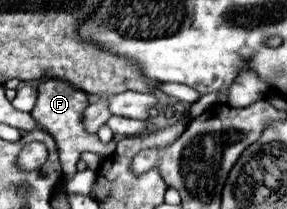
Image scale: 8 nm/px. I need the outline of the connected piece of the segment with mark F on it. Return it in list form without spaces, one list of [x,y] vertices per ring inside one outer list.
[[[50,78],[50,80],[42,80],[38,86],[38,100],[32,108],[32,118],[46,130],[50,132],[54,138],[56,138],[56,144],[58,144],[58,150],[60,150],[60,162],[62,162],[62,172],[64,172],[64,178],[70,180],[74,174],[76,174],[76,162],[80,160],[80,154],[82,152],[94,152],[98,156],[110,156],[116,148],[116,140],[112,142],[102,142],[96,134],[90,134],[86,132],[84,124],[82,124],[82,118],[84,118],[84,110],[88,108],[90,100],[88,100],[88,94],[80,88],[74,88],[70,82],[66,80],[56,80],[56,78]]]

